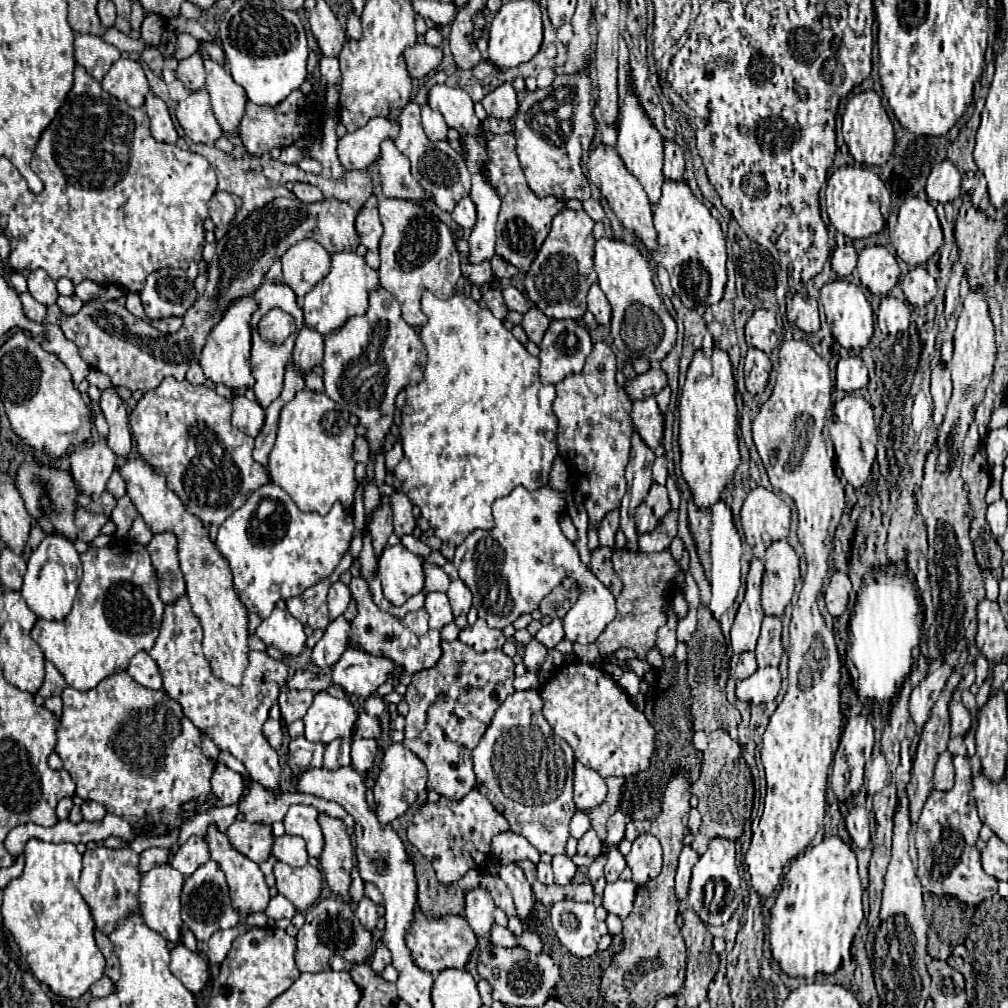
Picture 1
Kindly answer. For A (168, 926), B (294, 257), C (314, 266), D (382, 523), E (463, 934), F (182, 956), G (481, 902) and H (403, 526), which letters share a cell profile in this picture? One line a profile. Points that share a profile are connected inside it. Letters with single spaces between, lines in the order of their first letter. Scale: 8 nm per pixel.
A
B C
D
E
F
G
H

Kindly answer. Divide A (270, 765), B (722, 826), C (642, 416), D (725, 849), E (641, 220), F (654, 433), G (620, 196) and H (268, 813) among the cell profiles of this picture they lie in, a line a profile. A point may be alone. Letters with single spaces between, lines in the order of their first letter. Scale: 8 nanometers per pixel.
A
B
C F
D
E G
H

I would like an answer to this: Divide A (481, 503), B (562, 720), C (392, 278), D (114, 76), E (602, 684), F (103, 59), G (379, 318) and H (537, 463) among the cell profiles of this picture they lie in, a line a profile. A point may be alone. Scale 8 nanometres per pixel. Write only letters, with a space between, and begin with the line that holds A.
A H
B E
C
D
F
G

